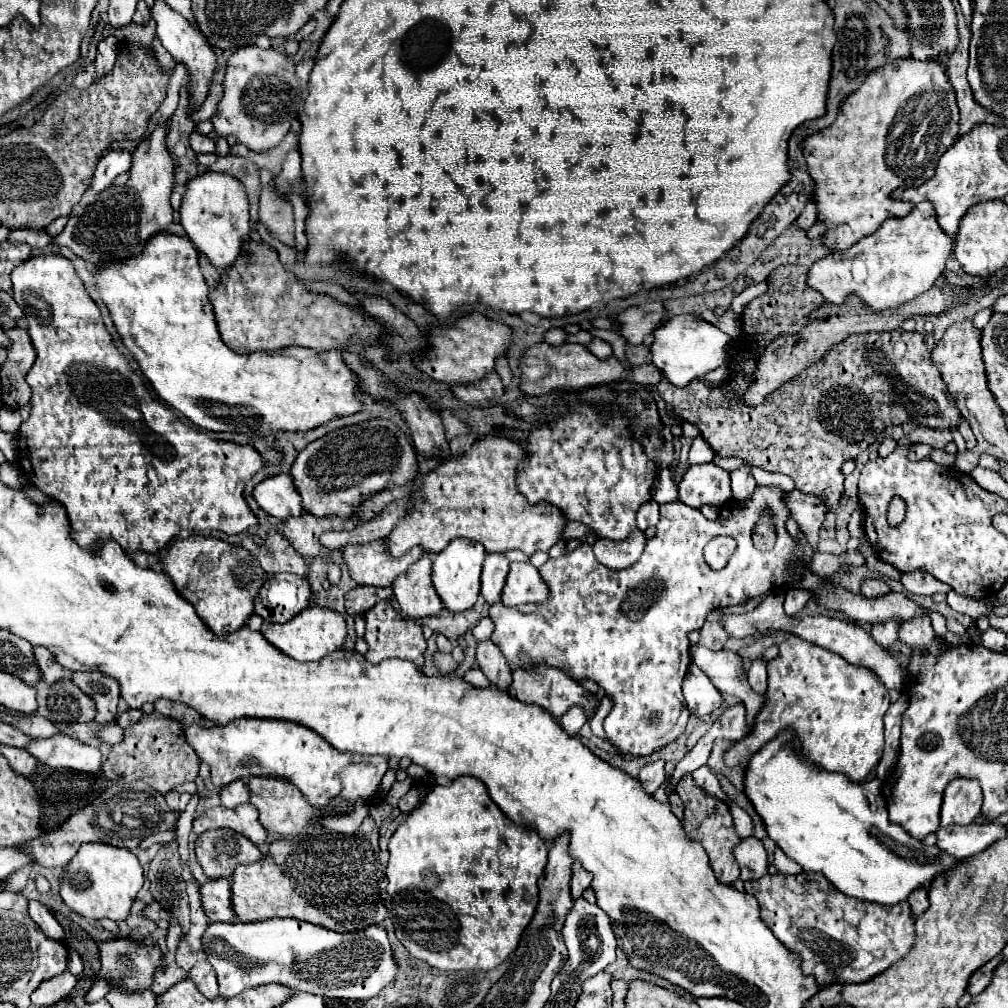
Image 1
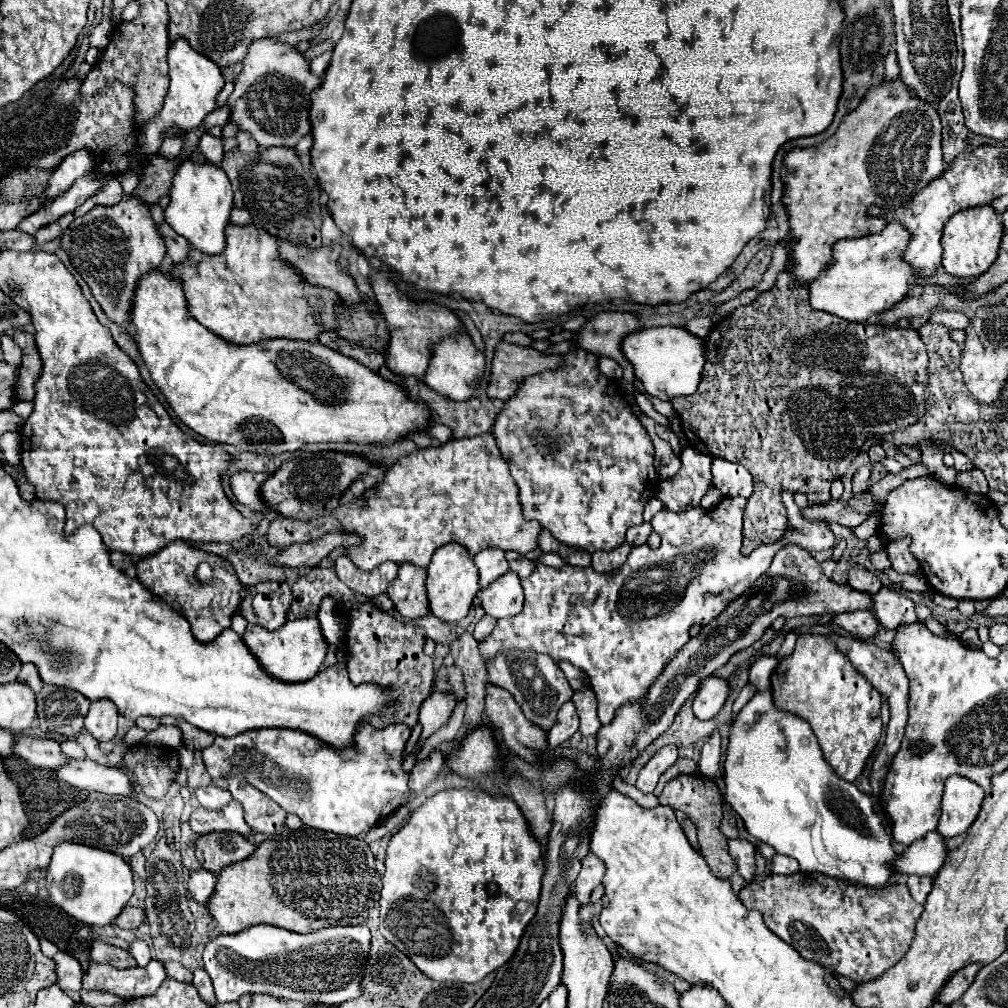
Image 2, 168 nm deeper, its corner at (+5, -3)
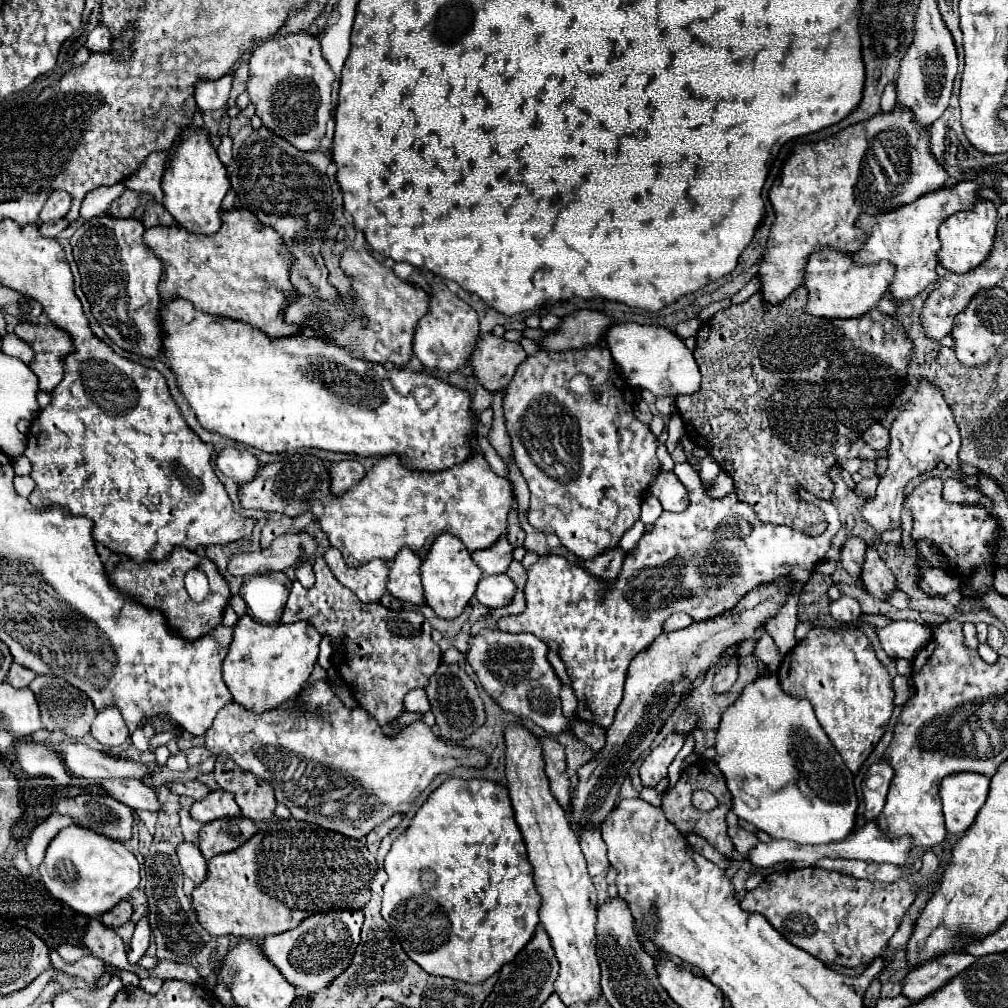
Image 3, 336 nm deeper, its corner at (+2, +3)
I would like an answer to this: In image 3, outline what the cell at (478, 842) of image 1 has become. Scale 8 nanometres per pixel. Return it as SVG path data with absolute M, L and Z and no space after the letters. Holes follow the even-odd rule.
M449 778L447 782L443 782L435 792L431 792L429 800L419 808L419 812L415 814L411 826L393 842L393 846L391 846L391 850L385 858L385 872L389 874L389 880L383 886L381 916L391 926L391 930L397 934L405 954L411 960L415 960L427 974L447 976L447 978L461 980L461 982L467 982L467 984L481 984L487 978L491 978L495 972L499 972L505 964L515 960L515 956L533 938L535 928L539 924L541 896L535 888L533 868L527 860L527 848L525 848L523 836L521 836L521 830L517 828L507 788L501 786L501 784L495 784L495 782L489 782L489 780L463 780L463 778Z

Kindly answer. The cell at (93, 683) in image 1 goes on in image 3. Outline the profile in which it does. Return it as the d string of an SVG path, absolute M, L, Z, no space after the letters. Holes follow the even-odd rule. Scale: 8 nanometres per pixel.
M117 708L101 710L91 726L91 734L99 744L109 746L109 748L121 746L129 738L129 730Z

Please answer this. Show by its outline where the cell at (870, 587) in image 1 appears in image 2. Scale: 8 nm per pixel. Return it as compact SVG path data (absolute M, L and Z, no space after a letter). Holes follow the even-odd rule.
M852 566L848 570L848 584L854 588L854 590L860 590L860 592L868 592L868 594L876 594L880 588L882 588L882 582L880 578L862 568L862 566Z

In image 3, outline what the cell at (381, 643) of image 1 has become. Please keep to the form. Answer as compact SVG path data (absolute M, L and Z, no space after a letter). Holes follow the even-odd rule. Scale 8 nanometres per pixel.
M317 556L313 562L313 570L317 576L317 582L311 590L305 590L297 580L293 582L293 588L289 592L289 600L285 604L281 624L291 624L305 620L315 626L315 630L321 636L331 638L331 648L333 648L333 668L337 676L343 680L343 684L353 692L355 700L359 702L361 708L365 708L371 716L379 720L381 726L391 722L403 712L403 698L409 690L413 688L425 688L429 676L439 668L441 664L441 650L431 638L431 626L425 620L421 612L413 610L391 610L381 606L379 602L363 604L345 588L341 582L335 580L335 576L329 572L323 556Z

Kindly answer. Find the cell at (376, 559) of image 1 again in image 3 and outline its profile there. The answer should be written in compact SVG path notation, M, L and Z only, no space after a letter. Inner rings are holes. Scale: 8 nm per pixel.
M329 548L323 558L331 568L333 576L365 604L379 602L379 598L385 594L389 574L389 566L385 560L371 560L365 566L349 568L337 548Z

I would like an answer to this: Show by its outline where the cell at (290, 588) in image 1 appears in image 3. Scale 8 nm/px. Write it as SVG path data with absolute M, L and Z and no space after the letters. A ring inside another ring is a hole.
M269 572L249 576L241 586L241 598L247 604L247 614L259 624L277 624L289 596L291 580L285 572Z

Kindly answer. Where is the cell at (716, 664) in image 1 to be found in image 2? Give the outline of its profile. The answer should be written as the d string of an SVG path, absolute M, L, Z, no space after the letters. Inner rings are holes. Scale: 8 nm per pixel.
M770 690L757 692L740 710L734 724L736 732L732 726L724 762L726 802L744 820L746 830L760 842L770 844L778 854L798 860L802 872L820 872L866 888L890 886L890 878L896 874L894 862L902 858L902 854L892 848L884 816L876 810L878 798L874 798L874 794L860 792L826 764L810 726L800 716L778 710L772 702Z

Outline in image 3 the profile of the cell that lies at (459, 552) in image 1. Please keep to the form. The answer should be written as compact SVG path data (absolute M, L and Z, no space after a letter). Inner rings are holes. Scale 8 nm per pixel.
M449 532L435 538L427 556L421 564L421 580L423 580L423 596L425 604L439 616L439 618L457 618L463 608L469 604L471 596L475 594L477 582L481 580L481 568L473 562L469 550L461 544L461 540Z

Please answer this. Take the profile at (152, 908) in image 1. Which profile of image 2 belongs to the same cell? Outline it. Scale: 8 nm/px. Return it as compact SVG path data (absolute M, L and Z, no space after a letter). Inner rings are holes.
M126 906L120 914L120 918L116 920L116 924L120 928L138 928L142 922L146 920L146 912L142 908L132 908L132 906Z

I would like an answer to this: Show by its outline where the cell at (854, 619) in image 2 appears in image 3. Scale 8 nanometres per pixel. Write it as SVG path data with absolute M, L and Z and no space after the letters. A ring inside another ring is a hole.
M841 596L839 600L829 604L829 612L831 612L833 620L837 620L839 624L853 624L859 618L861 608L859 608L857 600L853 600L849 596Z

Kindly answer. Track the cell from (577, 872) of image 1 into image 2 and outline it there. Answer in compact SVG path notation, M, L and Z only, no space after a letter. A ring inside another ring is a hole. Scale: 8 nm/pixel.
M588 854L582 860L582 870L576 878L576 886L574 886L574 896L578 898L580 904L586 904L590 898L590 892L600 884L604 874L604 866L598 858L594 858L594 854Z

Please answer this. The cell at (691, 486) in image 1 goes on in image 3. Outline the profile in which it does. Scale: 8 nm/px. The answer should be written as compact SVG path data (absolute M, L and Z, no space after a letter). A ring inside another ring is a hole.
M661 472L651 484L651 494L661 502L663 510L667 512L681 512L689 506L687 490L673 472Z

